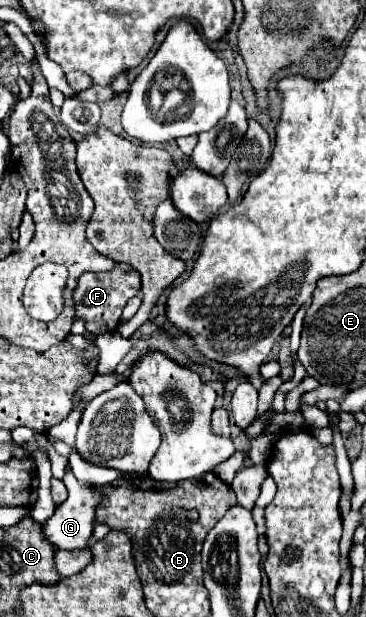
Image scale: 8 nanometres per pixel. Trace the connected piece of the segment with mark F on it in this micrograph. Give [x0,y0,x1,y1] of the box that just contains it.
[74,264,140,334]

